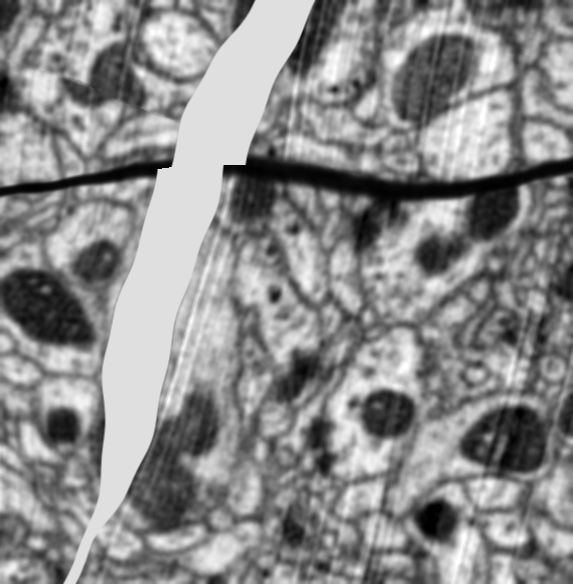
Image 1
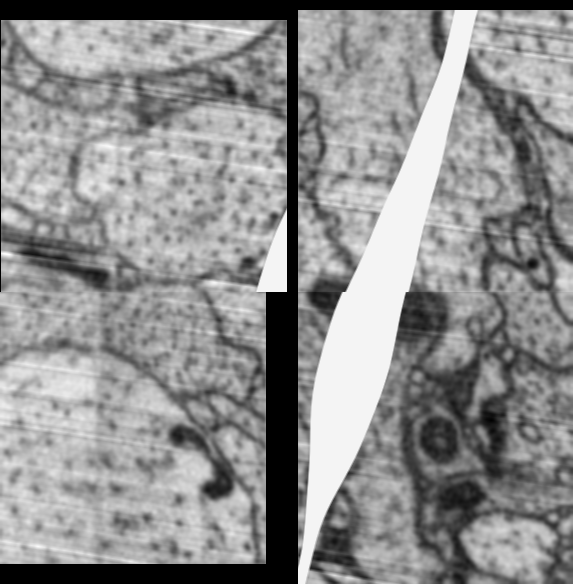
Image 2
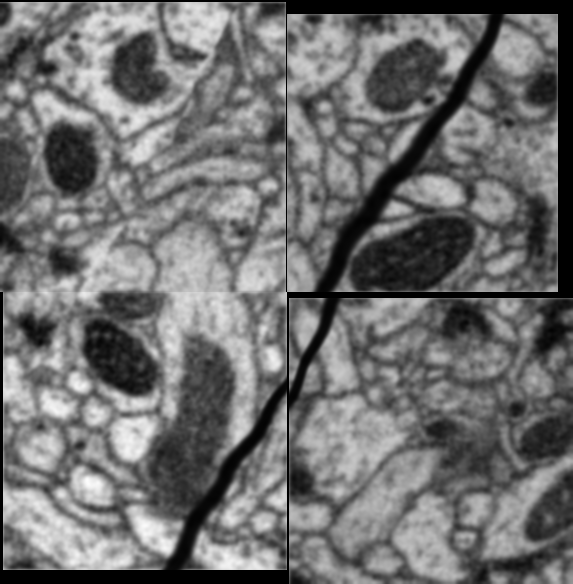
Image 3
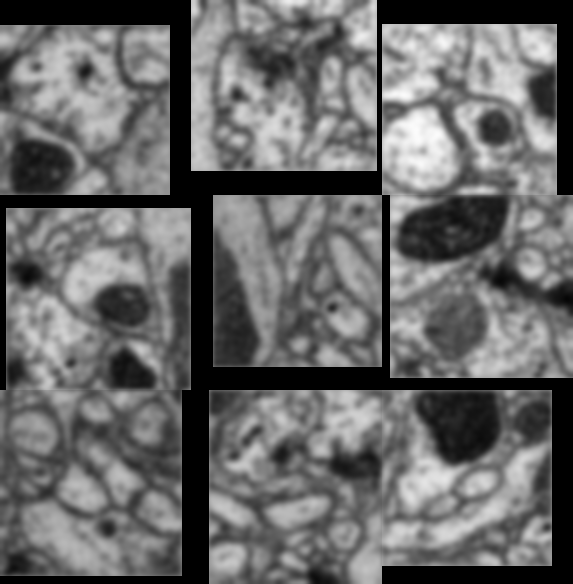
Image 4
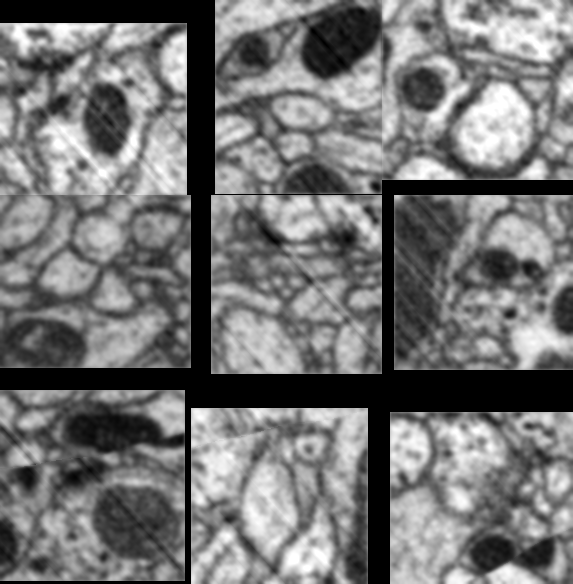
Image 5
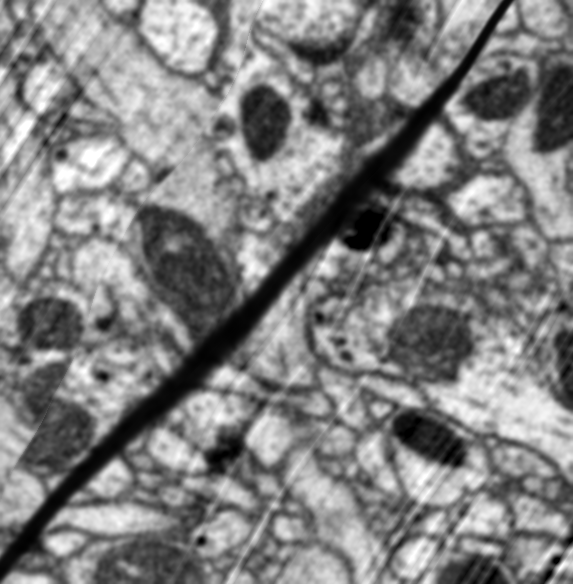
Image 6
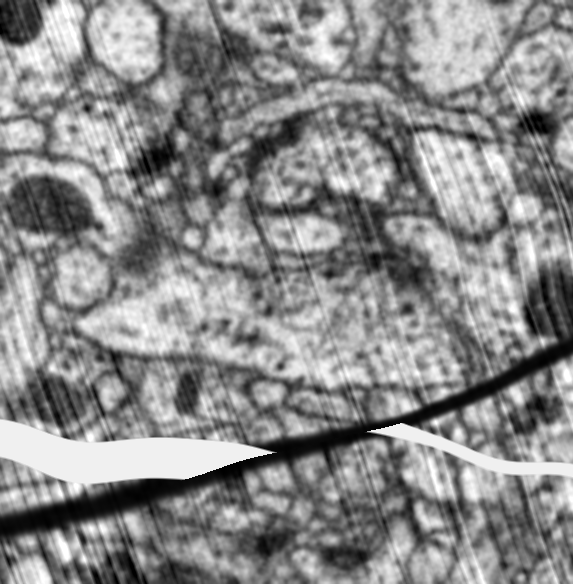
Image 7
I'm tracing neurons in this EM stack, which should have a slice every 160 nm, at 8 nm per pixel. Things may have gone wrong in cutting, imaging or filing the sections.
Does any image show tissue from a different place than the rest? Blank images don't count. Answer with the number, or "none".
2

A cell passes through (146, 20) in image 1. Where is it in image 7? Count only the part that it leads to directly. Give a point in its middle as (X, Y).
(125, 37)

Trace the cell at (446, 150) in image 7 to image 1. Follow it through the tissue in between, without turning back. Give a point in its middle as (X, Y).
(471, 143)

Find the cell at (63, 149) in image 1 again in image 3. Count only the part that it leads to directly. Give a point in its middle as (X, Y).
(119, 183)

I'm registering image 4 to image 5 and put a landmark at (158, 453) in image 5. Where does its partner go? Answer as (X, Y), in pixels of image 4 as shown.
(435, 256)

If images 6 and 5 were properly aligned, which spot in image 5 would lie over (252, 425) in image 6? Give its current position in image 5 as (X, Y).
(326, 209)

